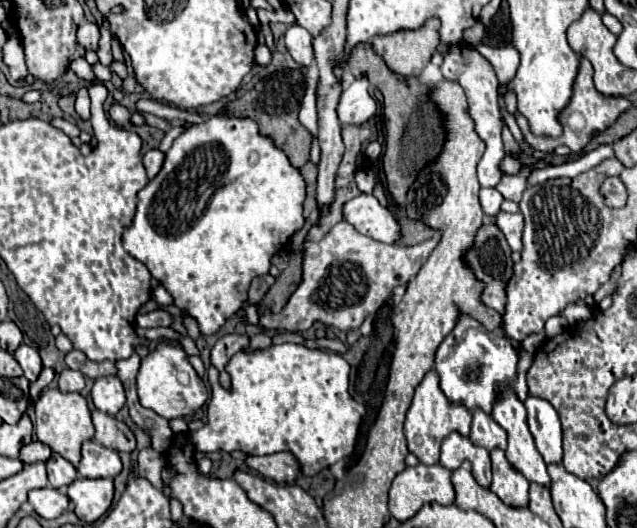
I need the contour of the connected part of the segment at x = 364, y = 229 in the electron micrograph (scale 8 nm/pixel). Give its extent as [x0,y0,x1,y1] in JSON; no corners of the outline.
[344,195,400,243]

